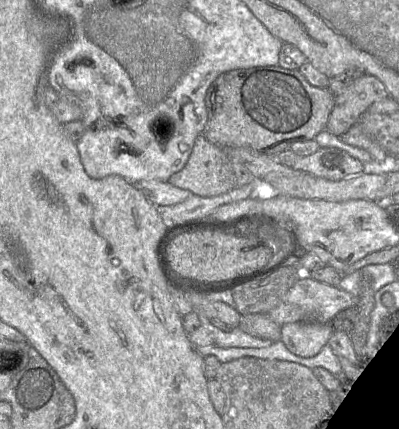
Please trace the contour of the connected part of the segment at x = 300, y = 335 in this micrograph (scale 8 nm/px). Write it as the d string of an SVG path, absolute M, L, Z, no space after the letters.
M293 322L282 326L281 340L292 353L313 357L328 344L334 331L331 323Z

